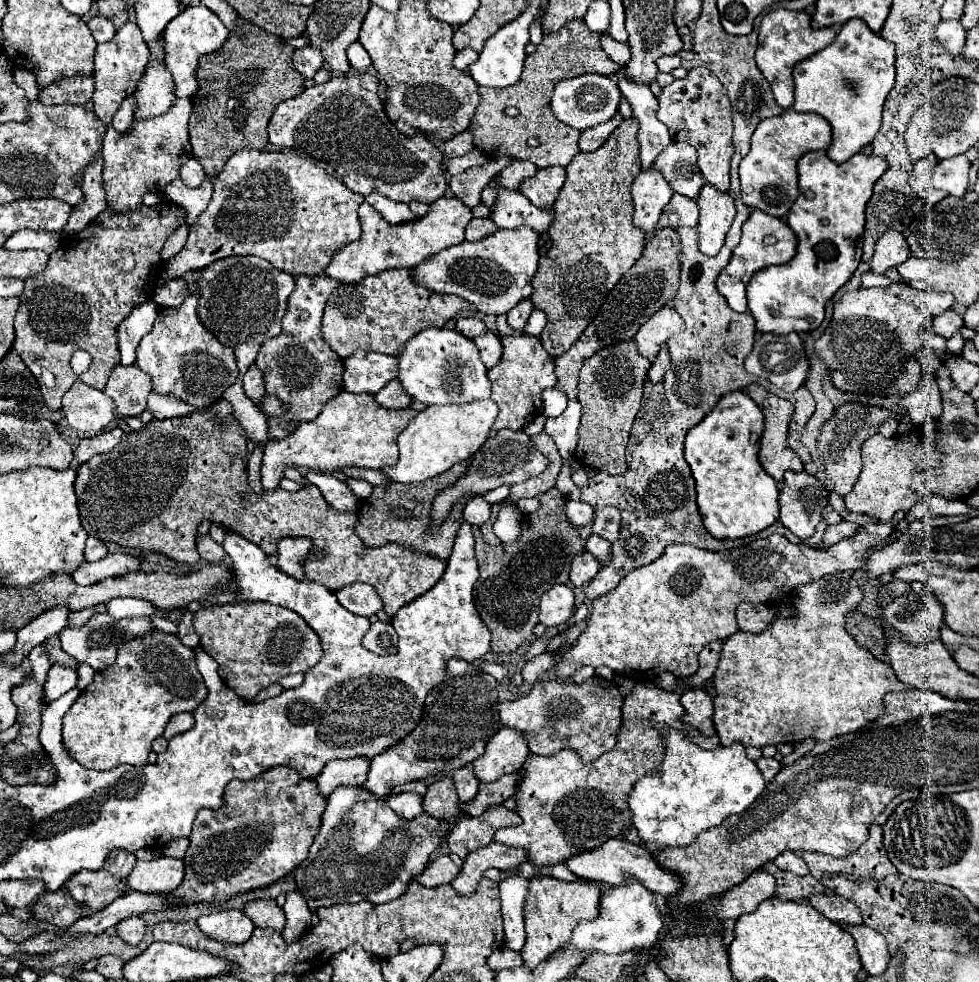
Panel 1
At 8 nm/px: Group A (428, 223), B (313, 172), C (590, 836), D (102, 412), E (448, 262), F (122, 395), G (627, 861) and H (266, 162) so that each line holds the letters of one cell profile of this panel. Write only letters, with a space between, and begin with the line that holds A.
A
B H
C
D
E
F
G

